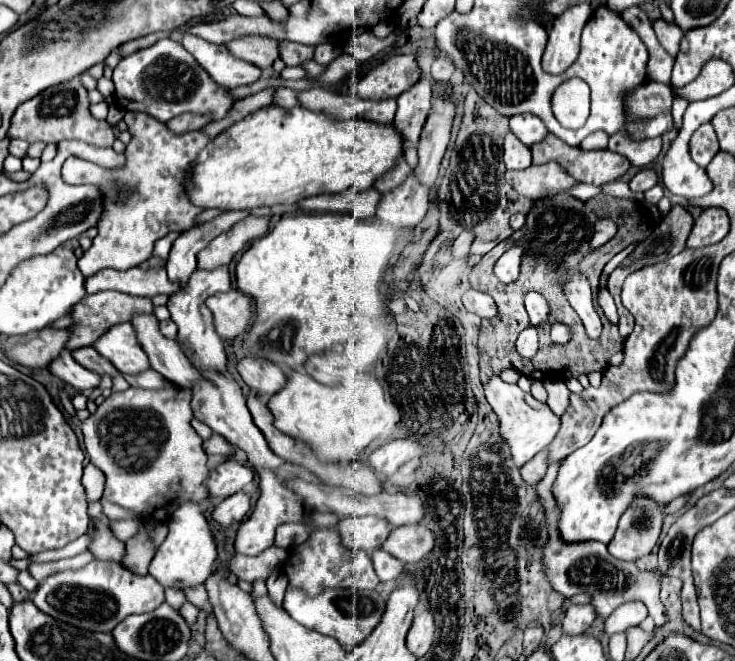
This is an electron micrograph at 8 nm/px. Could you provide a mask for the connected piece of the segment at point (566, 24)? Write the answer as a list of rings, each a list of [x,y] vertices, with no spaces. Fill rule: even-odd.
[[[578,4],[560,14],[548,38],[548,46],[542,56],[542,68],[548,74],[566,72],[580,54],[580,34],[584,24],[590,20],[590,4]]]

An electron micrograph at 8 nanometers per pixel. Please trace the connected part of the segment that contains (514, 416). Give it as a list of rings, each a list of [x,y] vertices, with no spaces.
[[[498,376],[490,378],[490,382],[484,386],[486,400],[494,408],[498,420],[500,420],[500,434],[508,442],[512,458],[518,466],[524,466],[528,460],[532,460],[540,450],[548,448],[548,444],[554,440],[556,432],[560,430],[560,418],[548,408],[548,404],[538,402],[532,394],[522,392],[516,384],[506,384]]]

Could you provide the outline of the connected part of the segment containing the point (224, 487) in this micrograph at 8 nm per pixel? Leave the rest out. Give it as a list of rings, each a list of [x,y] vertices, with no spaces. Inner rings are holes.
[[[228,458],[216,470],[210,472],[208,492],[216,500],[224,500],[236,492],[240,492],[246,484],[254,480],[254,470],[238,462],[236,458]]]

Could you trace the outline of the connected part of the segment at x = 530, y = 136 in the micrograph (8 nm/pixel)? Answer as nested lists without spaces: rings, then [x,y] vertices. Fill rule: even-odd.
[[[516,114],[516,116],[512,116],[510,118],[510,130],[526,146],[532,146],[532,144],[544,140],[546,134],[548,134],[544,122],[538,116],[532,116],[532,114]]]

